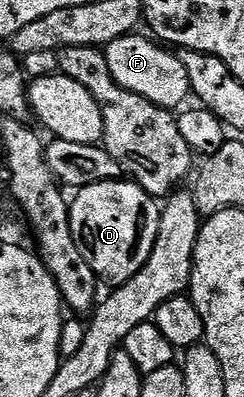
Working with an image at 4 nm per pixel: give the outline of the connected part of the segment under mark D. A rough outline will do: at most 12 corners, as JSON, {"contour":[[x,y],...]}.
{"contour":[[129,179],[76,190],[71,235],[102,282],[147,263],[161,205]]}

